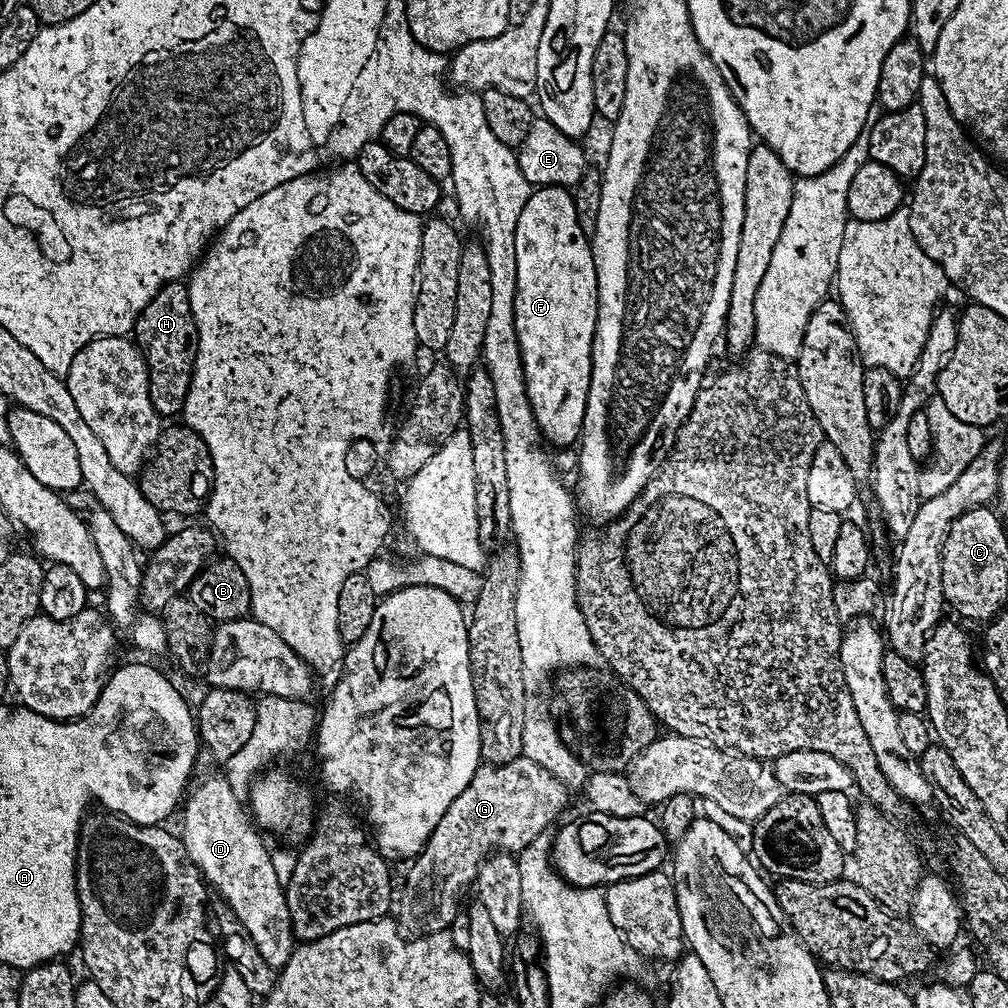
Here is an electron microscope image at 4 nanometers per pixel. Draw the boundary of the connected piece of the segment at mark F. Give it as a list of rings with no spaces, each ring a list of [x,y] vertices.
[[[540,186],[522,206],[518,230],[514,230],[514,254],[518,286],[514,298],[514,326],[520,343],[528,401],[543,439],[549,445],[575,445],[584,424],[586,398],[592,373],[592,343],[596,337],[598,278],[589,233],[578,226],[571,191],[559,186]]]

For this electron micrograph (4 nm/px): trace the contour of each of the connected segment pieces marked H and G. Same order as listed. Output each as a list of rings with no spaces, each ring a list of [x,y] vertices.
[[[187,283],[165,284],[156,291],[152,301],[136,315],[134,343],[148,367],[150,402],[154,402],[154,410],[161,418],[179,417],[184,410],[198,354],[198,330],[190,310]]]
[[[525,755],[519,756],[514,762],[484,764],[481,766],[474,774],[474,778],[470,778],[470,786],[466,786],[466,790],[462,790],[462,794],[458,794],[458,798],[454,798],[454,802],[450,802],[450,810],[446,810],[446,814],[442,814],[442,822],[438,822],[438,826],[434,826],[430,838],[424,843],[424,851],[411,861],[412,869],[408,872],[408,885],[401,892],[399,889],[398,903],[394,908],[394,919],[400,931],[409,937],[414,937],[423,936],[429,932],[442,932],[451,929],[453,927],[451,924],[456,920],[456,895],[467,884],[469,887],[475,881],[482,861],[487,860],[489,856],[493,855],[494,850],[503,850],[509,854],[519,854],[523,848],[530,846],[530,842],[534,842],[534,838],[545,835],[549,831],[548,827],[551,826],[552,819],[564,808],[564,795],[566,795],[566,789],[564,785],[558,782],[558,778],[554,778],[549,772],[542,770],[542,766],[538,766],[538,762],[528,759]]]

